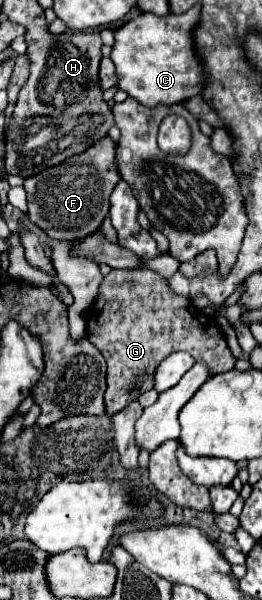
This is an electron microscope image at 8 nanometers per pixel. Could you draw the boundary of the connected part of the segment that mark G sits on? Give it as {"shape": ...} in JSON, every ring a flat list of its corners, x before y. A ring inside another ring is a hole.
{"shape":[[149,268,111,270,103,278,99,298,87,310,85,322,89,342,107,360,107,416,117,414,145,390,151,390,155,386,153,374,157,364,171,352,189,352,197,362,205,362,211,374,229,372,235,366,235,356,231,354,215,316,203,314,193,300,171,294,169,280]]}

